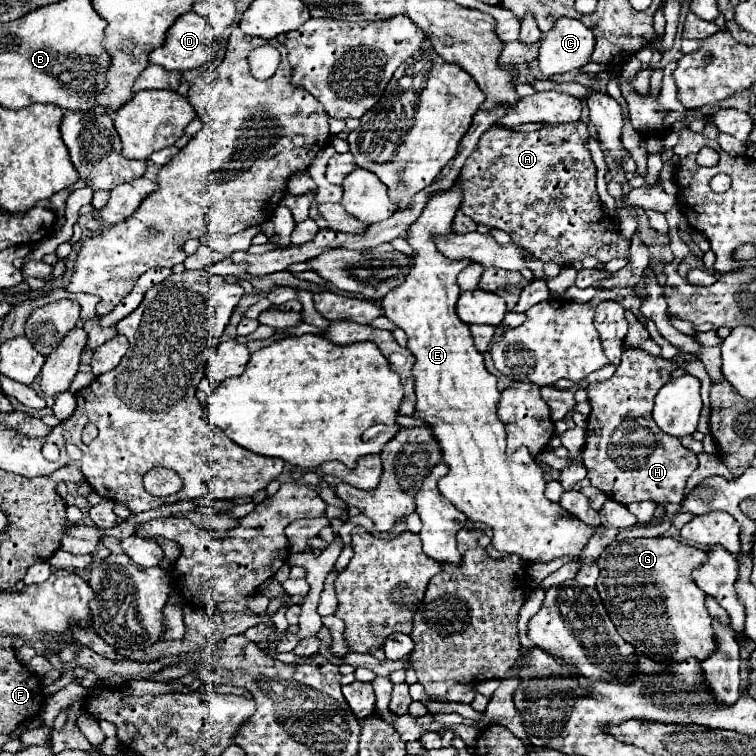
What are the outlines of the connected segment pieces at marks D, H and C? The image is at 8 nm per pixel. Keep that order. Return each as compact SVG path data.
M185 13L185 15L181 15L175 23L173 23L173 27L167 31L167 37L165 37L165 43L161 45L161 47L157 47L153 53L151 53L151 57L149 57L149 61L151 63L155 63L155 65L161 65L161 67L165 67L167 71L187 71L187 69L195 69L195 67L201 67L201 65L205 65L215 53L217 53L217 45L218 37L220 37L225 29L215 29L215 27L211 27L211 24L205 21L201 15L197 15L197 13Z
M625 349L621 365L617 367L615 375L601 383L591 383L587 387L591 415L587 417L587 435L585 435L585 449L583 449L583 465L587 467L587 477L591 485L605 491L605 495L613 501L629 505L633 501L655 501L663 503L681 503L685 497L687 479L697 469L697 455L683 447L679 439L663 433L651 417L653 397L657 391L671 381L671 373L679 365L673 359L663 359L649 355L643 349Z
M557 19L555 27L541 37L537 63L543 75L567 73L583 67L593 53L595 37L579 19Z

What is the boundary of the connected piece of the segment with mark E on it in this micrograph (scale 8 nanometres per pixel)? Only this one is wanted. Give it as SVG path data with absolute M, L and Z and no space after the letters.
M457 179L457 183L453 183L453 187L451 189L447 189L447 191L437 191L435 195L431 195L429 197L429 201L427 201L427 205L425 205L425 209L423 209L423 213L419 215L419 219L407 229L407 241L409 241L409 245L413 247L413 255L411 255L411 267L409 267L409 273L407 273L407 277L405 277L405 281L399 285L399 287L395 287L395 289L391 289L383 299L381 299L381 307L385 309L385 315L397 325L397 327L401 327L405 333L407 333L407 349L413 353L413 357L415 357L415 365L413 365L413 377L415 377L415 397L417 397L417 401L415 401L415 409L417 409L417 415L427 423L427 425L431 425L433 427L433 433L435 433L435 437L439 439L439 445L441 445L441 451L443 451L443 459L445 459L445 463L449 465L449 473L439 481L439 491L457 507L457 509L461 509L465 515L467 515L467 519L469 521L473 521L473 523L477 523L477 521L481 521L481 523L485 523L485 525L489 525L491 527L491 533L493 533L493 537L491 537L491 545L497 549L497 551L505 551L505 553L515 553L515 555L519 555L519 559L523 559L523 563L525 565L531 565L531 563L547 563L547 561L553 561L553 559L559 559L559 557L569 557L569 563L579 563L579 565L583 565L583 561L581 561L581 553L583 553L583 549L585 549L585 545L589 543L589 539L591 539L591 535L595 533L595 529L593 527L589 527L589 525L585 525L585 523L581 523L579 519L575 519L573 515L569 515L569 511L567 509L563 509L561 507L561 503L553 503L553 501L549 501L545 495L543 495L543 491L545 491L545 471L541 469L541 465L537 465L535 463L535 459L529 455L529 451L527 449L517 449L511 457L507 457L506 455L506 433L505 433L505 423L497 417L497 405L499 405L499 397L501 397L501 393L499 393L499 389L497 389L497 377L495 375L491 375L487 369L485 369L485 363L483 363L483 357L481 357L481 353L475 349L475 345L473 345L473 337L471 337L471 333L469 333L469 325L465 325L459 317L457 317L457 311L455 311L455 305L457 305L457 301L459 301L459 295L461 295L461 289L459 289L459 285L457 285L457 275L469 265L467 263L467 259L461 259L461 261L453 261L453 259L447 259L437 247L435 247L435 239L437 237L443 237L443 235L449 235L451 233L451 223L453 223L453 217L455 217L455 211L459 209L459 205L461 205L461 187L459 187L459 179Z

